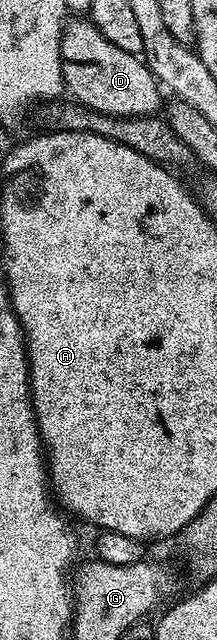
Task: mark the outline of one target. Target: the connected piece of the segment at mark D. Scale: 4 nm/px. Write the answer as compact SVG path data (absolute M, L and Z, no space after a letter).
M72 18L65 23L60 39L60 57L64 87L67 95L77 104L111 116L151 116L161 111L162 85L156 75L148 69L147 63L137 53L114 46L114 42L110 42L110 38L106 38L102 30L98 30L98 26L92 24L91 19Z

